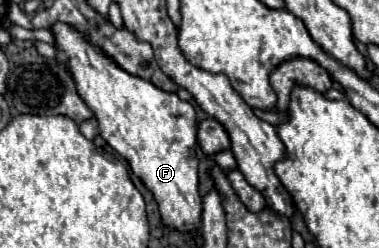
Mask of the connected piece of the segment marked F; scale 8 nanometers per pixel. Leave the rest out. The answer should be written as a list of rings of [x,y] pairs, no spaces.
[[[54,24],[52,32],[56,34],[56,50],[58,62],[70,62],[70,70],[74,74],[74,82],[80,98],[88,104],[100,124],[100,136],[122,156],[128,160],[132,172],[144,182],[144,186],[154,194],[162,220],[176,230],[198,230],[202,216],[202,200],[198,196],[198,160],[196,160],[196,110],[190,102],[178,98],[178,94],[164,92],[148,80],[136,78],[122,68],[118,68],[110,58],[106,58],[100,50],[90,46],[80,32],[66,24]]]

